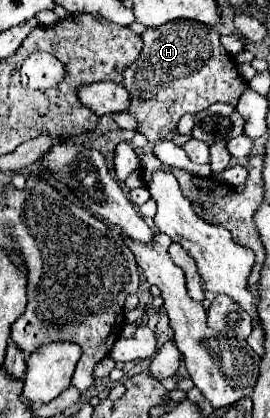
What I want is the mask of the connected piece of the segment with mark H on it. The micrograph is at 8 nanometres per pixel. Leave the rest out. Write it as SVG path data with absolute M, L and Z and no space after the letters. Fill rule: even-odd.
M179 19L147 29L141 39L143 51L133 67L125 71L123 87L133 97L129 113L139 119L139 133L143 133L151 143L173 133L185 113L199 113L217 101L233 107L237 105L245 81L241 79L231 55L223 49L221 33L217 29L197 21Z

